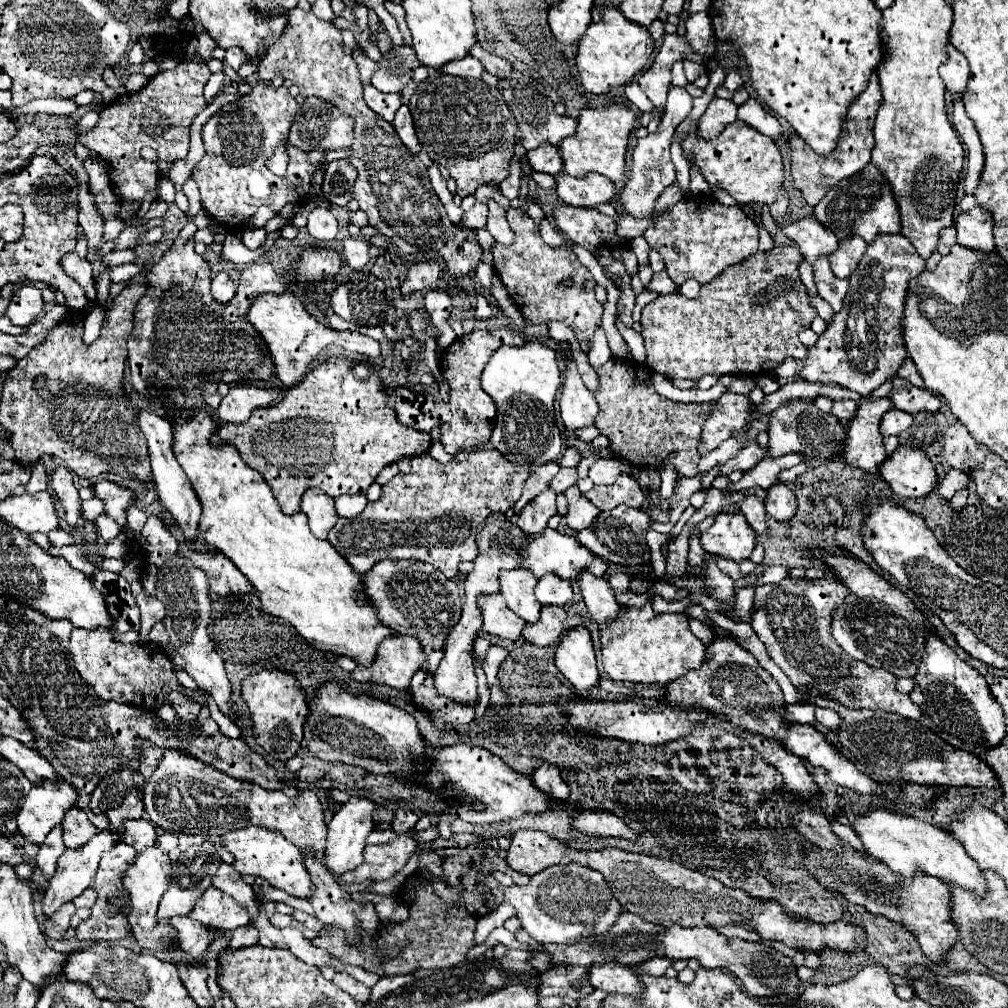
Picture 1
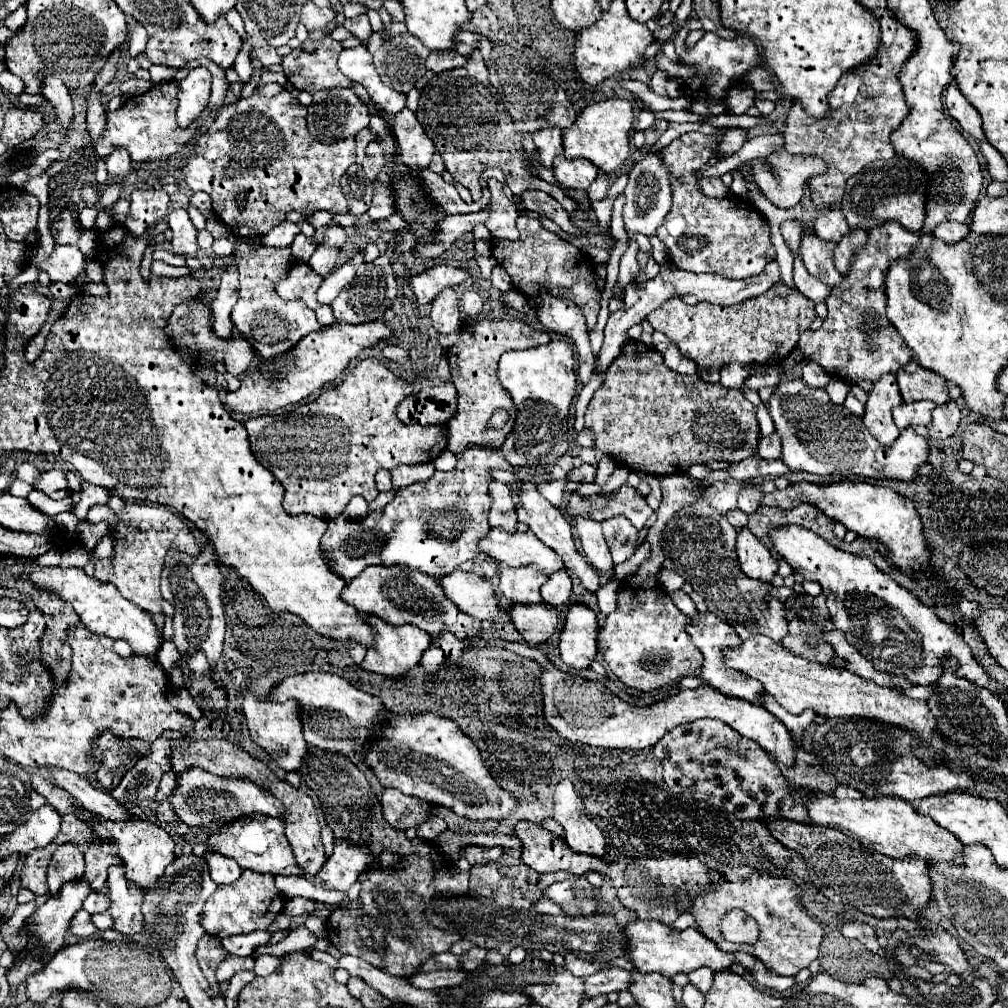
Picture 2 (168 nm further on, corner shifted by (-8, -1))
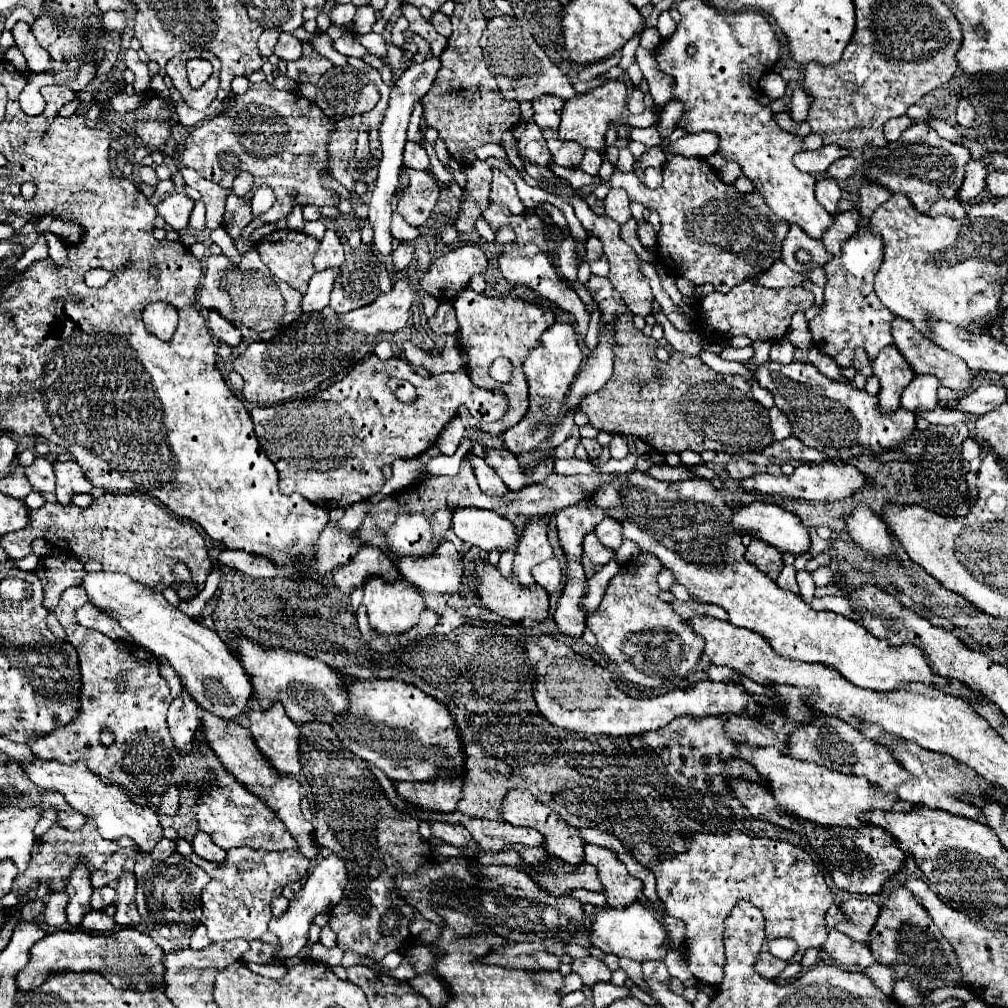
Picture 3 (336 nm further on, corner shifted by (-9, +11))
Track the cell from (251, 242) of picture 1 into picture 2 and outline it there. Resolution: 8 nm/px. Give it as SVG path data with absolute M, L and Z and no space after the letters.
M282 221L268 235L262 237L262 245L266 245L266 247L288 247L288 245L292 245L294 235L298 235L298 233L300 233L300 229L294 223Z

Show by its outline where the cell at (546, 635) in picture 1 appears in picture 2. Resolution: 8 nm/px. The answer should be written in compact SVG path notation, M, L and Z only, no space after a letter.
M536 603L532 607L512 605L512 621L522 633L526 643L546 643L558 631L558 611L548 603Z

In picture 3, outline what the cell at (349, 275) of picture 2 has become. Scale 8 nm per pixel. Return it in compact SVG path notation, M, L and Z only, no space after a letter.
M321 271L315 273L309 281L309 289L301 299L301 311L311 313L311 311L321 311L323 307L329 305L329 293L331 293L331 281L335 281L335 275L339 271Z

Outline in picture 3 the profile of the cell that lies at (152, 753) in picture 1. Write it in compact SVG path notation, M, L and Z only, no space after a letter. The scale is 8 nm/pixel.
M171 789L165 795L152 795L149 801L161 809L165 815L175 815L179 809L179 791Z

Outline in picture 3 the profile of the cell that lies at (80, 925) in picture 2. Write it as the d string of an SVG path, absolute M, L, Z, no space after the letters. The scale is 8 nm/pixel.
M91 911L91 913L87 913L87 915L83 917L81 929L107 933L107 931L113 931L113 929L115 929L115 921L113 921L113 917L105 915L103 911Z

